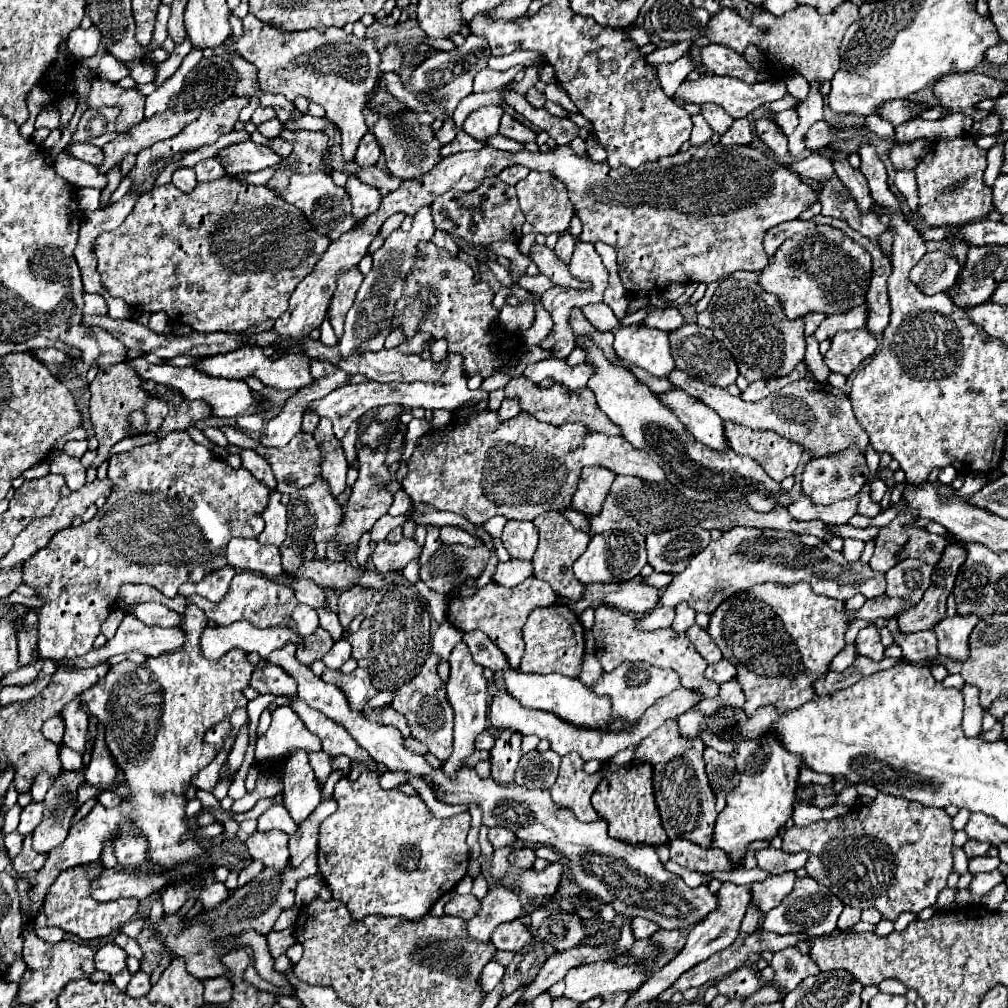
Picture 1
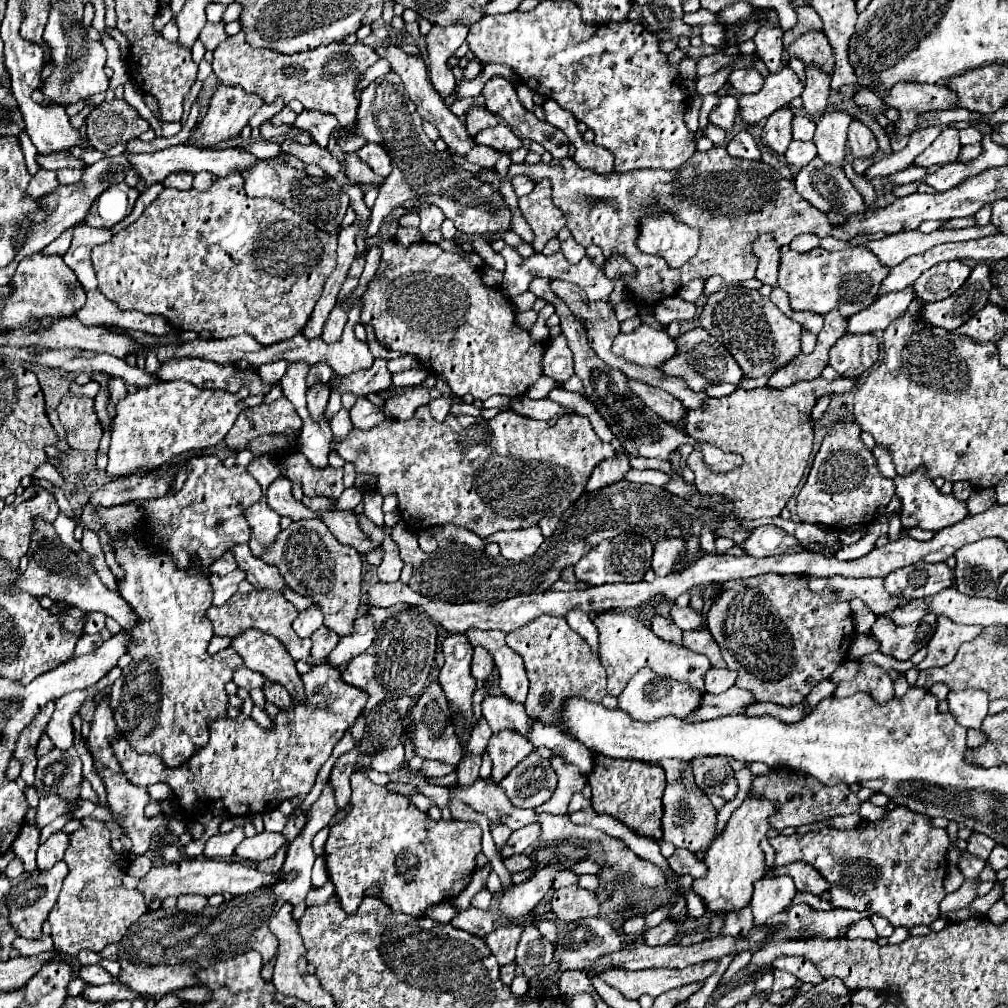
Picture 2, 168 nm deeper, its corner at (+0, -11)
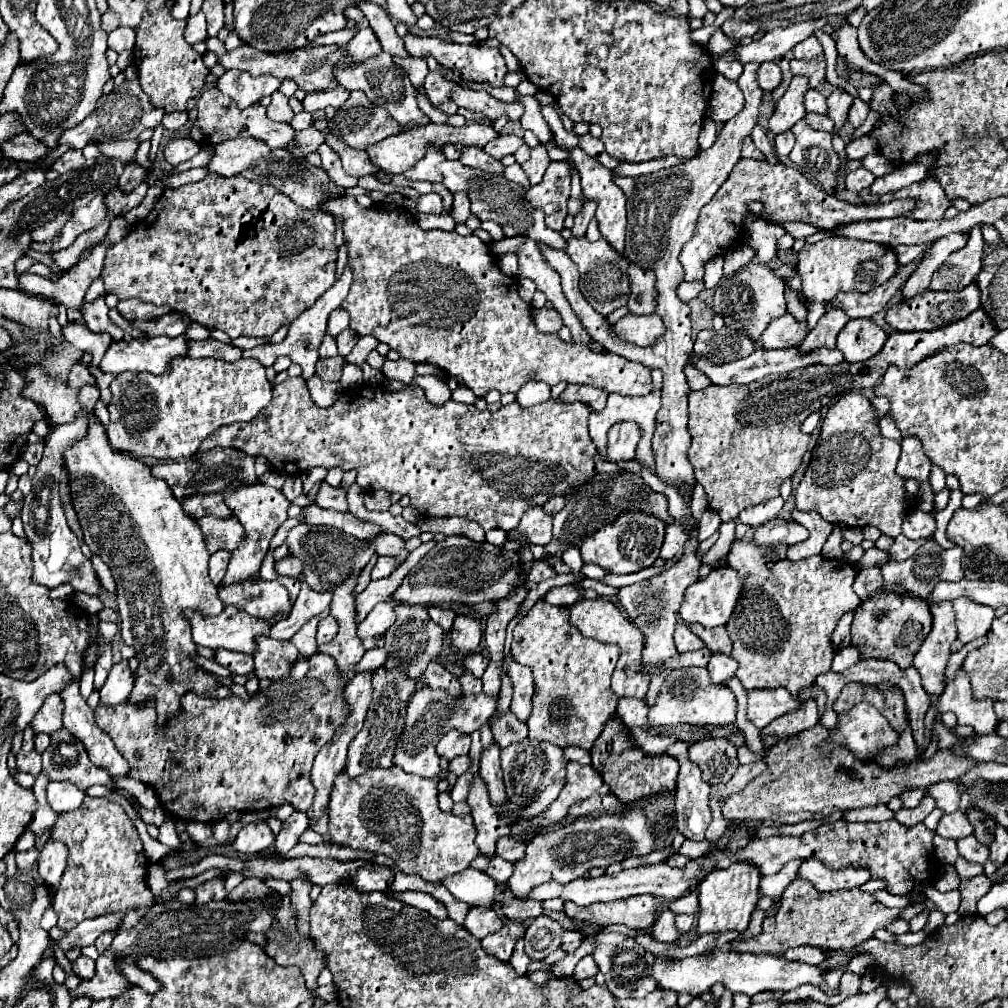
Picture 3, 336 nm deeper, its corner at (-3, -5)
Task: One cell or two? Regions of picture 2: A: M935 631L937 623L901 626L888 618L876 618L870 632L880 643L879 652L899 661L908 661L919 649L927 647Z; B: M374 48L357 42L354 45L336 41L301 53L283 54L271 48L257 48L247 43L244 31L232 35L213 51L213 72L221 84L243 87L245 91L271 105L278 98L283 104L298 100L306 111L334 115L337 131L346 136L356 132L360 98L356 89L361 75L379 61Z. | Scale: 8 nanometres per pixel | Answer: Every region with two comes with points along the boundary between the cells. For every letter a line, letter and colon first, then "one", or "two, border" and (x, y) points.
A: one
B: one

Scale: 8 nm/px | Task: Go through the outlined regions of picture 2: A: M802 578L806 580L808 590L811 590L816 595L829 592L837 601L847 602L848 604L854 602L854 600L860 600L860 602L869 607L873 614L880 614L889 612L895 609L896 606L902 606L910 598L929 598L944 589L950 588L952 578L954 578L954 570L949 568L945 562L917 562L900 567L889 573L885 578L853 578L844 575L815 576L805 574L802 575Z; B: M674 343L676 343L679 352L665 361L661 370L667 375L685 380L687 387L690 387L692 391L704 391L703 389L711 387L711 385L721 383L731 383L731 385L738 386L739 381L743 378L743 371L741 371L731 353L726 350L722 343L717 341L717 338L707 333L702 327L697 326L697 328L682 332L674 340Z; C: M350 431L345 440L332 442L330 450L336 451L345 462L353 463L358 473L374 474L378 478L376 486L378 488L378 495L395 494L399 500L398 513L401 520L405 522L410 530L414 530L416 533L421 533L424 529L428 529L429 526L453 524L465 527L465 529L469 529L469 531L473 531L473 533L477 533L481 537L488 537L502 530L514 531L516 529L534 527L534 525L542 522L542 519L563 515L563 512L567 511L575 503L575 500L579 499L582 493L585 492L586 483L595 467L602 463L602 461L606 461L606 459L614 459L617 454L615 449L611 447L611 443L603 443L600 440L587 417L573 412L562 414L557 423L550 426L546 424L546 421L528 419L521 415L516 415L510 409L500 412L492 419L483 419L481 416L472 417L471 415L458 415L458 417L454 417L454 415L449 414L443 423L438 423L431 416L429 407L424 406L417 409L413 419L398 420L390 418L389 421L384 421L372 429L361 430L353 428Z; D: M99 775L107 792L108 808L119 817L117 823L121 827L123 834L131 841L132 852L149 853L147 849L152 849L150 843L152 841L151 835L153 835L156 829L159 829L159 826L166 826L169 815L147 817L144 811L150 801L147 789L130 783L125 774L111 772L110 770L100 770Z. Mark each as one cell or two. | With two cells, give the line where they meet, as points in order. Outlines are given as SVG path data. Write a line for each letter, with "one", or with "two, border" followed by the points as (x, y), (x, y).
A: two, border (884, 578), (883, 585), (889, 594), (908, 598)
B: one
C: one
D: one

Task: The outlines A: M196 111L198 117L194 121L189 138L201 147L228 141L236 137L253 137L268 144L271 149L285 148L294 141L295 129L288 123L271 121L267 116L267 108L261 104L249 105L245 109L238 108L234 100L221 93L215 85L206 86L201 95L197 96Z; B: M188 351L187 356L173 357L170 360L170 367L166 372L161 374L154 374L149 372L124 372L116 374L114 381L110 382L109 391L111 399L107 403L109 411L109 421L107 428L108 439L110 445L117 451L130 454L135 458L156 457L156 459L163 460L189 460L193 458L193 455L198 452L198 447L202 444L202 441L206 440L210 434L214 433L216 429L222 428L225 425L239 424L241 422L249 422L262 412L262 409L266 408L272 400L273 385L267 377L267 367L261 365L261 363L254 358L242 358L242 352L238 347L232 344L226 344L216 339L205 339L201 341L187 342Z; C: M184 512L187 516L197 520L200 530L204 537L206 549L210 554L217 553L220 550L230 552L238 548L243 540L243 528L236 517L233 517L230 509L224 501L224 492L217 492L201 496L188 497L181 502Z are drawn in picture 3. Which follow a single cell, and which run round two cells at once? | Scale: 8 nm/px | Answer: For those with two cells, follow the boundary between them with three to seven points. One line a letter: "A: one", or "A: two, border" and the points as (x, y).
A: one
B: two, border (187, 356), (213, 356), (230, 362), (242, 358)
C: two, border (231, 516), (204, 515), (197, 520)

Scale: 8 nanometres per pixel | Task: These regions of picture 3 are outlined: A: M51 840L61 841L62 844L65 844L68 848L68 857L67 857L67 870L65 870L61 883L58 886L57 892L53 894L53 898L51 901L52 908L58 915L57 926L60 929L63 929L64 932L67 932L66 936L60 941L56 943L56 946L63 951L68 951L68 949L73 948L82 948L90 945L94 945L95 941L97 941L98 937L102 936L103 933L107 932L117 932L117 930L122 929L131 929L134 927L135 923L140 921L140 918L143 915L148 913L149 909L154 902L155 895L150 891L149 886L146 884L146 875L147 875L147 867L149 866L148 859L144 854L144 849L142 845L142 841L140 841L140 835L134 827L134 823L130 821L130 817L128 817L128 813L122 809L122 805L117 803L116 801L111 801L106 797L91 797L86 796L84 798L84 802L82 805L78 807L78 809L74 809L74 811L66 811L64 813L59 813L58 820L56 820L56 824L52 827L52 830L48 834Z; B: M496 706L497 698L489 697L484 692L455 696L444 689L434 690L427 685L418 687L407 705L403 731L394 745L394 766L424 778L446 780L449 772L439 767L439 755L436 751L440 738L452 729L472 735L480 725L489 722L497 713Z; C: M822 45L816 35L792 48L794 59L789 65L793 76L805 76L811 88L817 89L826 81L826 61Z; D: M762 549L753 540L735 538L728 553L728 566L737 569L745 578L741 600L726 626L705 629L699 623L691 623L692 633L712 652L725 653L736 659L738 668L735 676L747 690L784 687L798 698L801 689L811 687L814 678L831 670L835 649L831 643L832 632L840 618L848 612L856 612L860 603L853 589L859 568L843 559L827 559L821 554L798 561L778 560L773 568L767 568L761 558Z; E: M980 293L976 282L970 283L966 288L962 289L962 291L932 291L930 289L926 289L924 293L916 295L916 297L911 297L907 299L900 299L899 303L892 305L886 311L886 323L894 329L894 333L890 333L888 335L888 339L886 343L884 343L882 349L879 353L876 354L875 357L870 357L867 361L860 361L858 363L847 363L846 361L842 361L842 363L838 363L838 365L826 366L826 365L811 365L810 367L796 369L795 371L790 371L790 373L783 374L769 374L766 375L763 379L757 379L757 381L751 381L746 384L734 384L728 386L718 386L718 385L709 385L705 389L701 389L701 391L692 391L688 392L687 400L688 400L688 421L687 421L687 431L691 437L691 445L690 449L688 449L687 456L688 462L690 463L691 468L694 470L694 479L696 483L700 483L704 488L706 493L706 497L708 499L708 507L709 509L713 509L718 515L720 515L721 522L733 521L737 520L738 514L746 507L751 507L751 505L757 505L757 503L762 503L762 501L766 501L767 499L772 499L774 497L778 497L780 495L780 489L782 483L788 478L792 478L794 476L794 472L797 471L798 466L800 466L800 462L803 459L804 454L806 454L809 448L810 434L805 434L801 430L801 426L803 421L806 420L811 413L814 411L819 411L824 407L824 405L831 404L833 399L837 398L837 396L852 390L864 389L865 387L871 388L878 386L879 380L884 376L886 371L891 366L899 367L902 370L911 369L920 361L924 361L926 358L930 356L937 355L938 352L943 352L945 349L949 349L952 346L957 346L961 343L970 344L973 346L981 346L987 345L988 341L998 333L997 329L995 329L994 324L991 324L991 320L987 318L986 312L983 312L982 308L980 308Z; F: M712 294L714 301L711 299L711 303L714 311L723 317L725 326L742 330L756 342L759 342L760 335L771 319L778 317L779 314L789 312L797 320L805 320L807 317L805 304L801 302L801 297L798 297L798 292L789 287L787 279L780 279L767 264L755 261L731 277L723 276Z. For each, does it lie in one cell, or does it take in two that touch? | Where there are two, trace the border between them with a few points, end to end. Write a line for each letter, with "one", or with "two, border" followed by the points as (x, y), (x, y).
A: two, border (119, 929), (118, 925), (122, 916), (118, 912), (107, 912), (86, 918), (67, 932)
B: one
C: two, border (823, 52), (810, 59), (794, 58)
D: two, border (726, 626), (725, 628), (732, 642), (731, 654)
E: two, border (979, 308), (953, 323), (947, 324), (944, 327), (934, 328), (931, 331), (895, 332)
F: two, border (783, 280), (783, 297), (787, 311)

